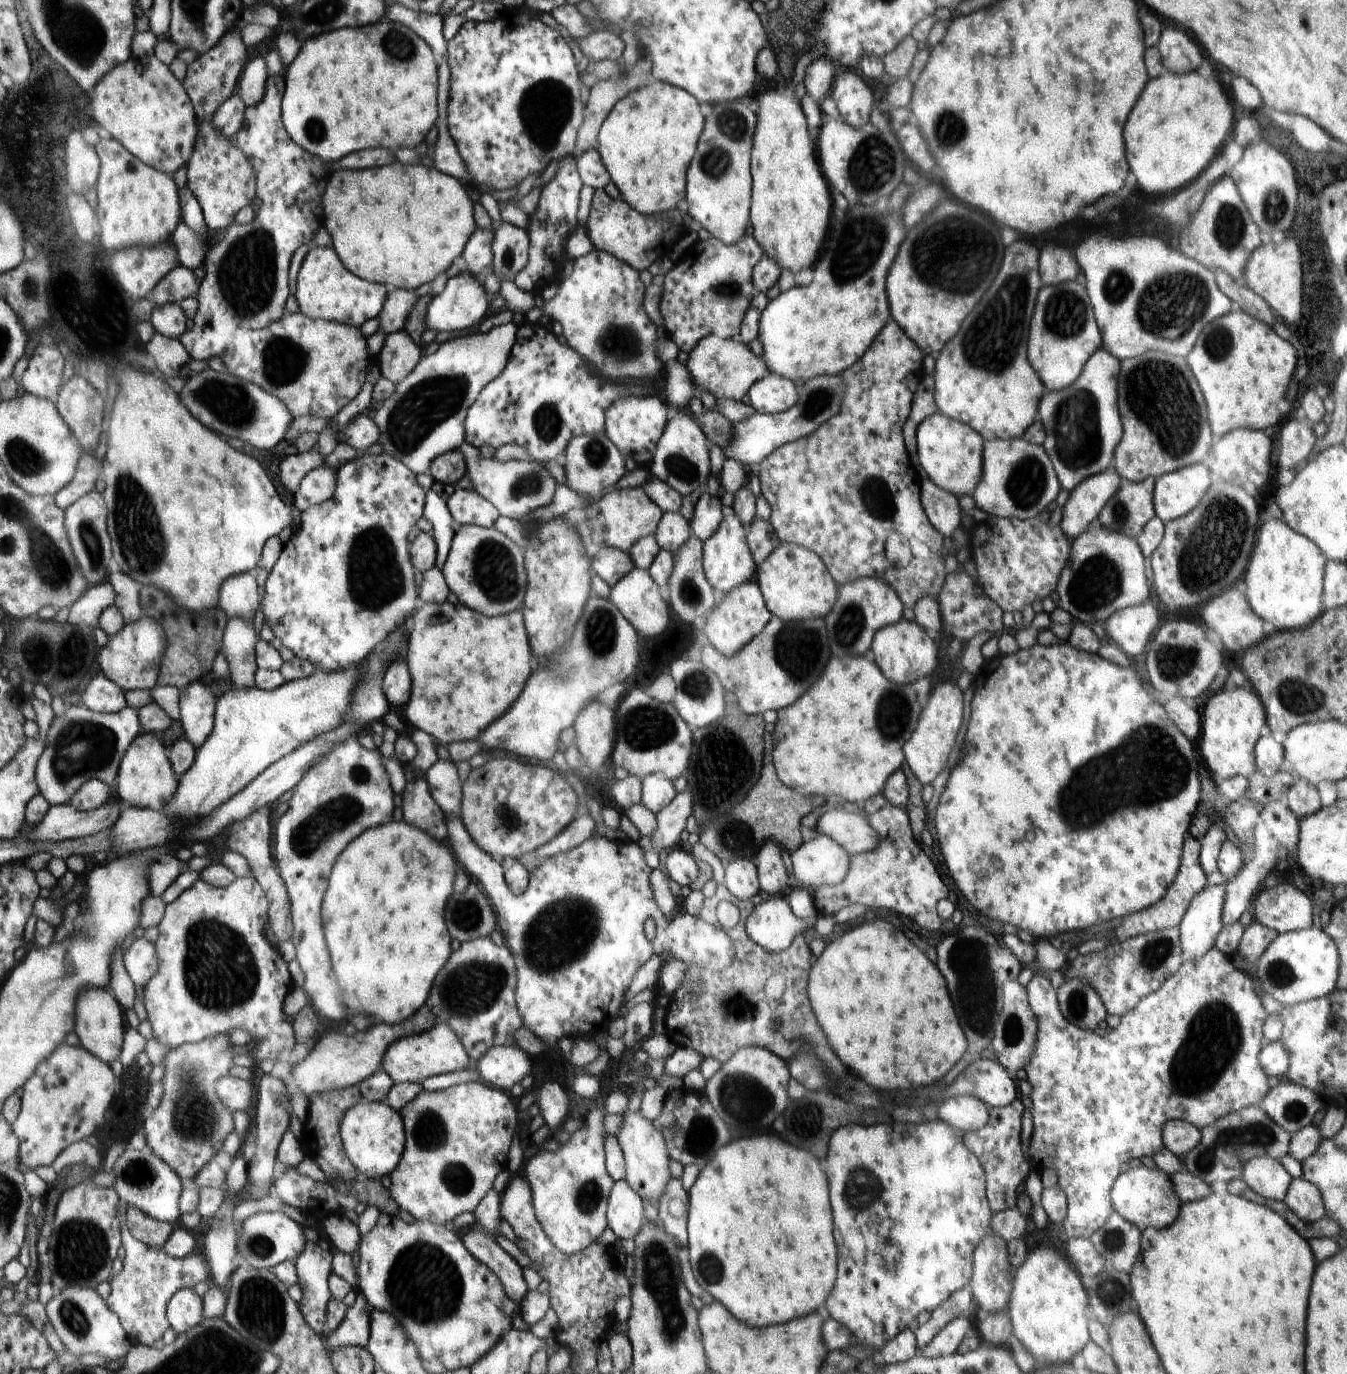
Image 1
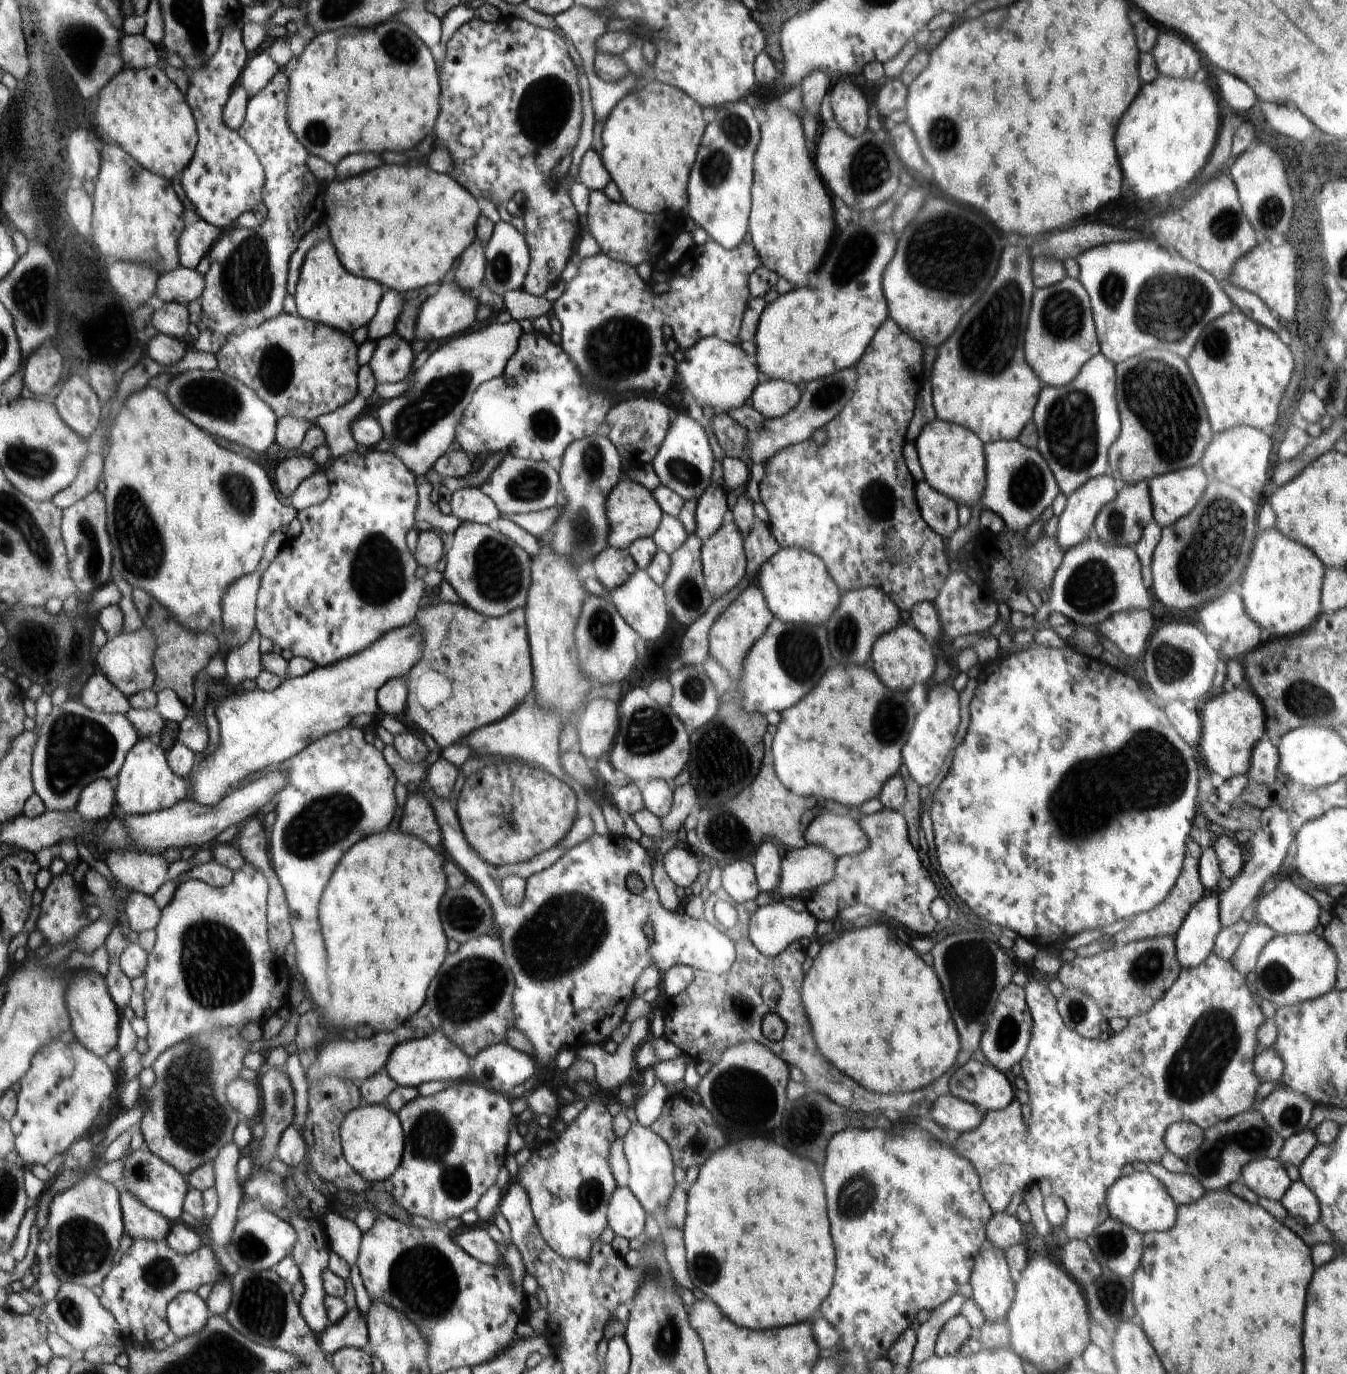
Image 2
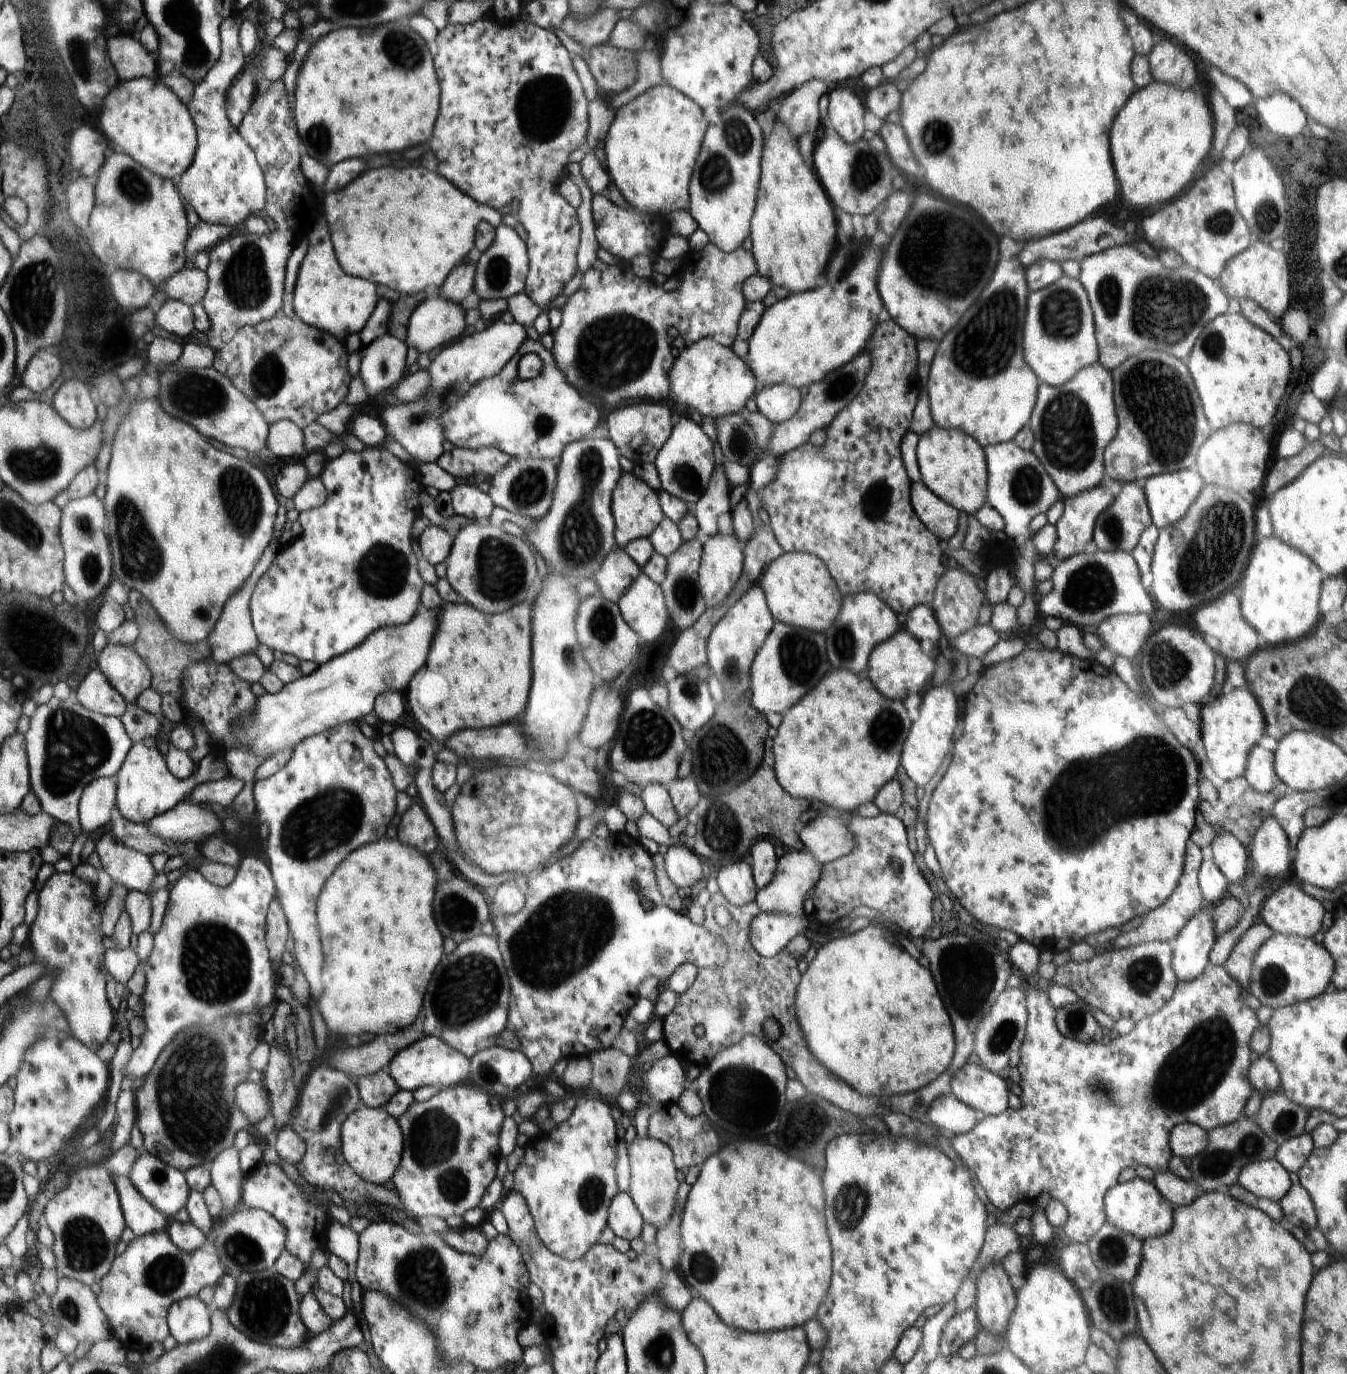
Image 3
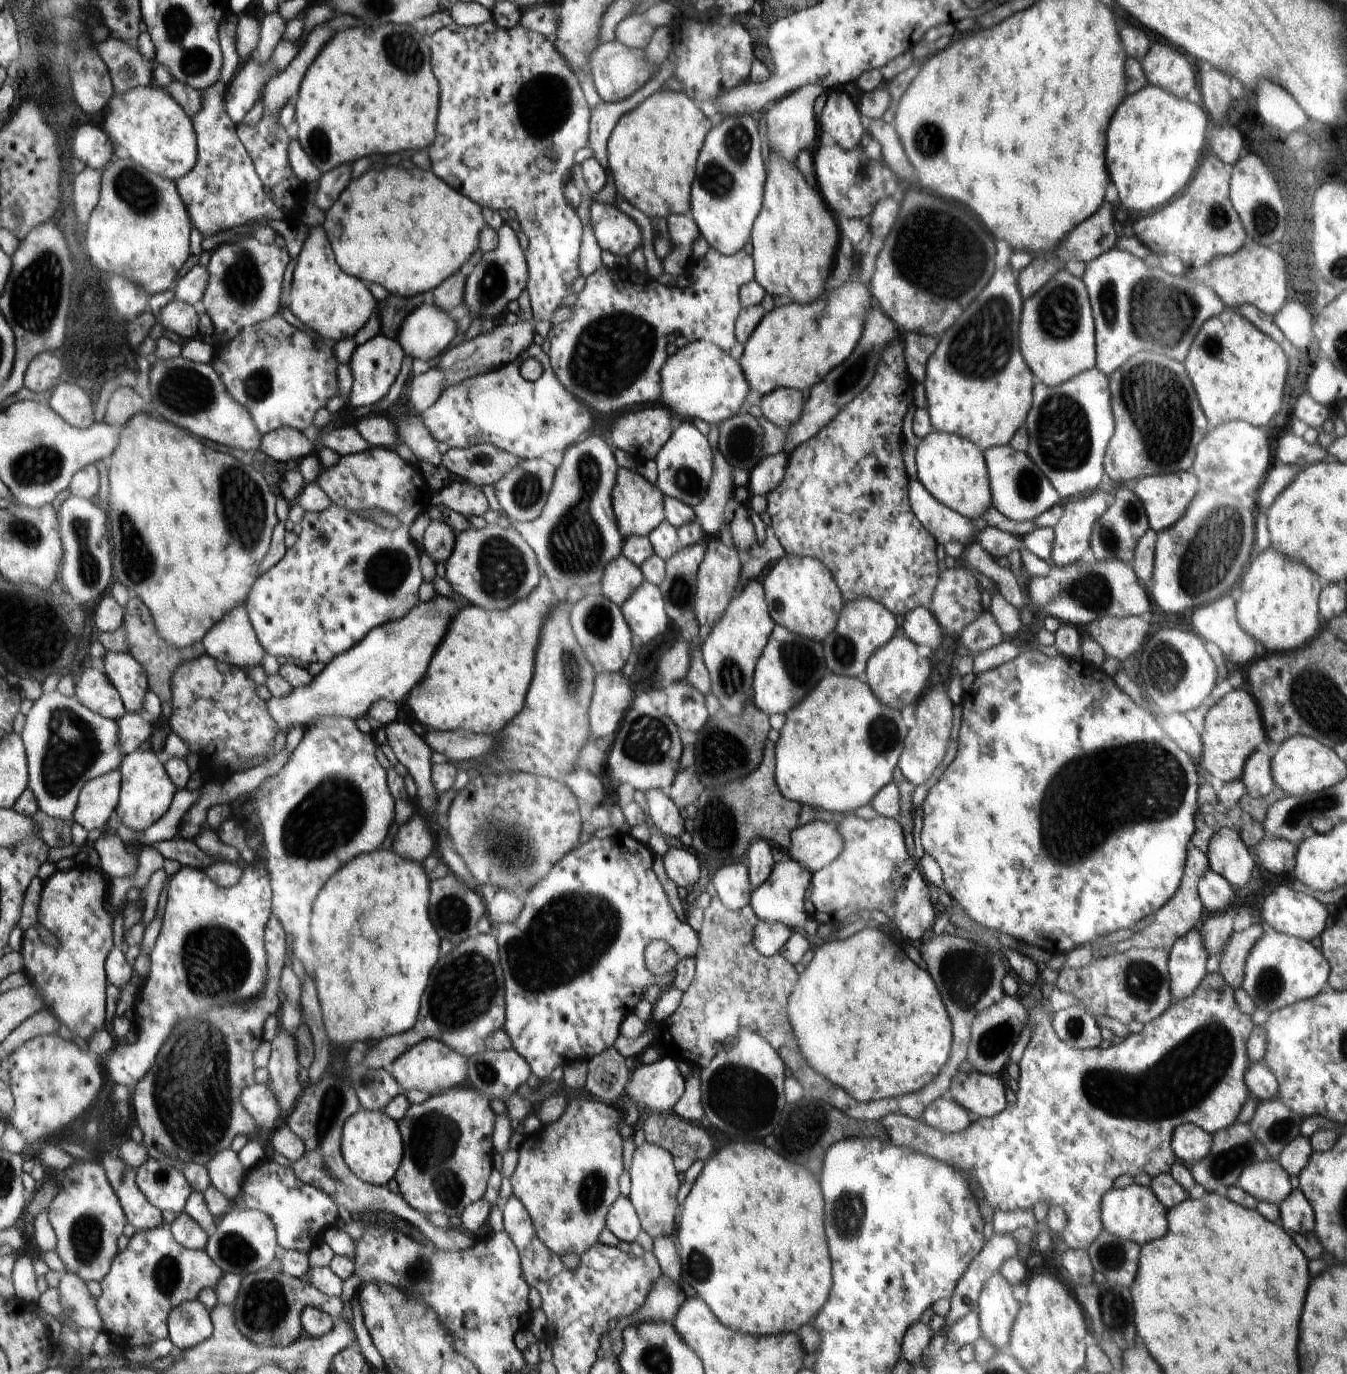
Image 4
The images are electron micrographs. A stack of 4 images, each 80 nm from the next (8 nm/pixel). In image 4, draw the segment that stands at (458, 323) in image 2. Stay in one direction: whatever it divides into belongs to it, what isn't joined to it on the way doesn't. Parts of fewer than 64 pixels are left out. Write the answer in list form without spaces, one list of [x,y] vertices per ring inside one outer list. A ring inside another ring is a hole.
[[[432,292],[424,294],[424,302],[401,324],[396,342],[405,356],[428,362],[444,352],[457,331],[456,323],[442,309],[432,304]]]

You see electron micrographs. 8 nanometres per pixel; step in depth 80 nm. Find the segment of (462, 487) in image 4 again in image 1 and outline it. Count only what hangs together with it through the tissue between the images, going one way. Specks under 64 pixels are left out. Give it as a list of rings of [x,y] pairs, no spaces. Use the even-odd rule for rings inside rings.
[[[454,489],[447,499],[447,507],[453,520],[461,526],[490,528],[498,518],[499,509],[474,489]]]

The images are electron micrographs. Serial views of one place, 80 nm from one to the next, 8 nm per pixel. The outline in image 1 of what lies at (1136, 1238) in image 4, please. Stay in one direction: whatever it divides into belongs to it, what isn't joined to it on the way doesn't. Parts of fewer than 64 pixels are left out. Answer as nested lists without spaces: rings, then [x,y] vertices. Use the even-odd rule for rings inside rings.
[[[1141,1165],[1131,1168],[1115,1180],[1111,1190],[1111,1203],[1115,1213],[1121,1214],[1141,1231],[1148,1227],[1163,1229],[1172,1226],[1182,1206],[1170,1176],[1157,1167],[1150,1168]]]

